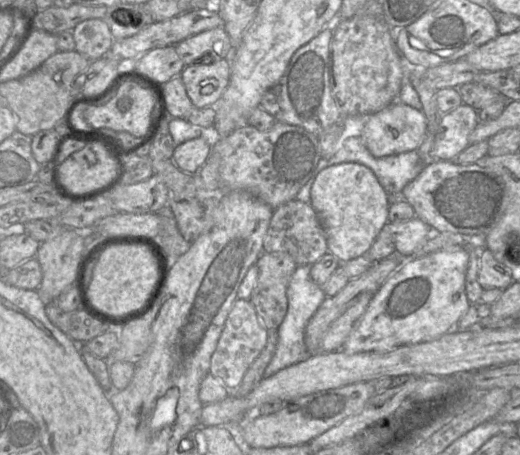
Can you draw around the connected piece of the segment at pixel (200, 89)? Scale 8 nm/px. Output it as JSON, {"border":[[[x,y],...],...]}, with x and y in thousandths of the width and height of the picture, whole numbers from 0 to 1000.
{"border":[[[442,132],[358,143],[346,169],[373,235],[413,235],[440,182]]]}

